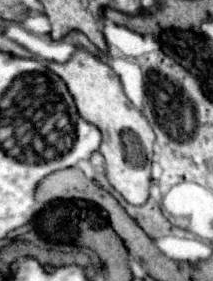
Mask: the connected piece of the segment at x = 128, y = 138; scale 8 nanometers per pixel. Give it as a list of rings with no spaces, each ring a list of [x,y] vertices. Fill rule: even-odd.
[[[77,48],[65,64],[57,62],[45,62],[45,64],[49,70],[55,70],[55,74],[59,74],[59,78],[63,78],[63,82],[67,84],[69,94],[75,98],[79,116],[101,130],[103,142],[99,146],[99,152],[105,158],[105,172],[111,186],[129,204],[135,206],[145,204],[145,200],[149,198],[151,154],[153,154],[155,134],[147,118],[125,96],[119,76],[113,72],[113,68],[107,62],[99,60],[97,56],[93,56],[83,48]]]

